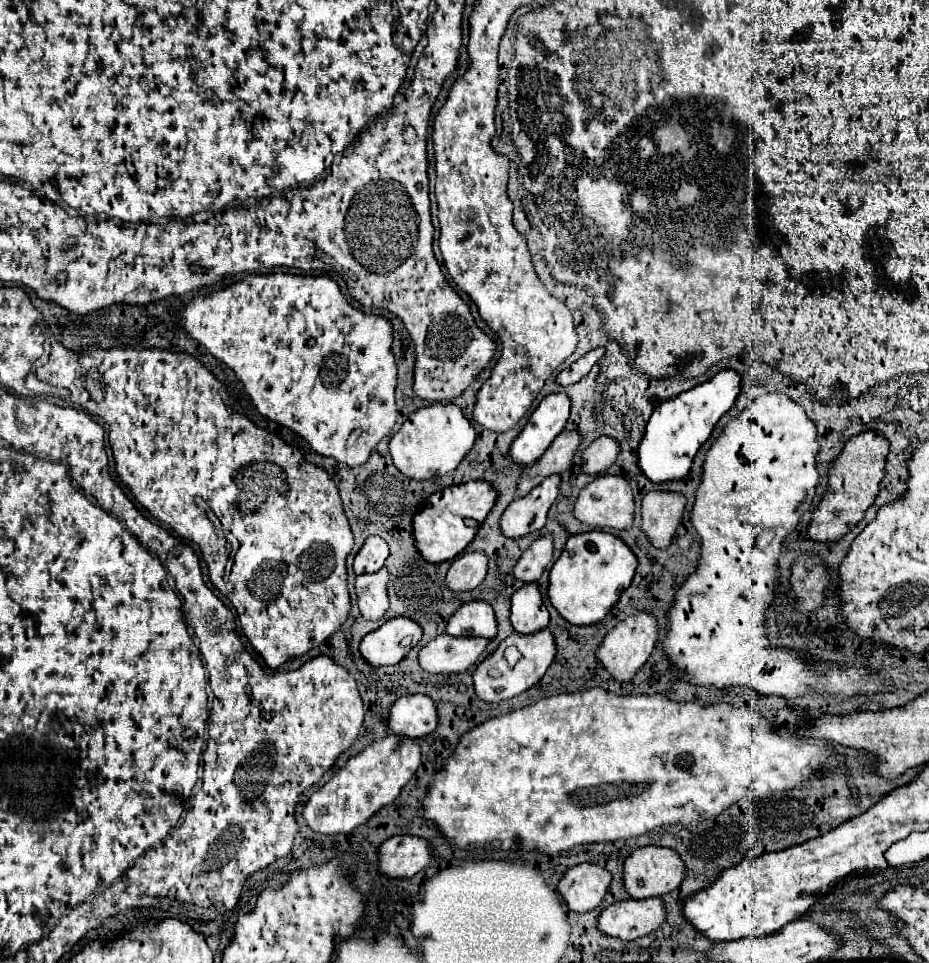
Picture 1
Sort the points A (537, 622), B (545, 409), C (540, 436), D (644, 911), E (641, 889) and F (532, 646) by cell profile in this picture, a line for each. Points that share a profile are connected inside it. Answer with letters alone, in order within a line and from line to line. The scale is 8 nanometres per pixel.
A
B C
D
E
F

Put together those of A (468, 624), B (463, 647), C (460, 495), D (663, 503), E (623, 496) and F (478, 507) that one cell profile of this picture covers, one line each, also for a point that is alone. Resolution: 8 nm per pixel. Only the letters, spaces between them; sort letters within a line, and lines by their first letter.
A
B
C F
D
E

